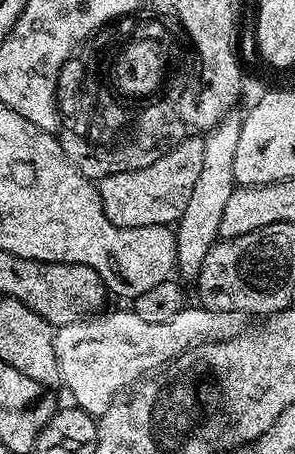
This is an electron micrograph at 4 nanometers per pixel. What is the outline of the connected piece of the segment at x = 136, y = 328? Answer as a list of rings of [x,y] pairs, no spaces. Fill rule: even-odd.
[[[202,305],[194,306],[184,306],[183,311],[165,325],[141,321],[135,310],[127,309],[111,311],[107,319],[83,317],[76,323],[60,326],[54,332],[54,337],[62,386],[71,390],[75,398],[72,400],[83,410],[102,413],[132,385],[138,384],[196,343],[229,339],[245,330],[242,311],[208,311]]]

